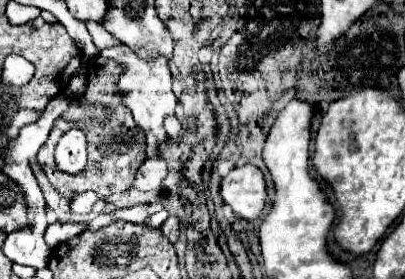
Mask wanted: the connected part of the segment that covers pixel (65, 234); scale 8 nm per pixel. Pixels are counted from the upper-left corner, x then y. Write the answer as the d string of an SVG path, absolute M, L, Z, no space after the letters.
M54 222L48 226L46 230L46 242L52 244L52 242L66 242L66 240L72 240L74 236L78 236L86 226L84 224L60 224L60 222Z

